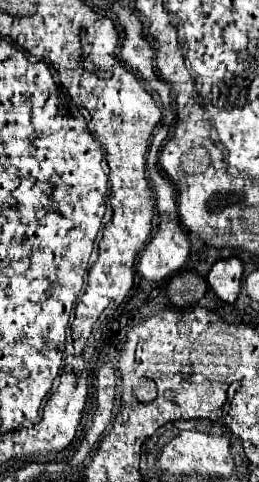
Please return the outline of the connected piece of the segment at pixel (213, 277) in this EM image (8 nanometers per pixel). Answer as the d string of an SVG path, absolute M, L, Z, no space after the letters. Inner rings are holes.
M233 256L227 260L219 260L213 266L207 276L207 282L223 302L235 302L241 290L241 276L243 276L243 262Z

